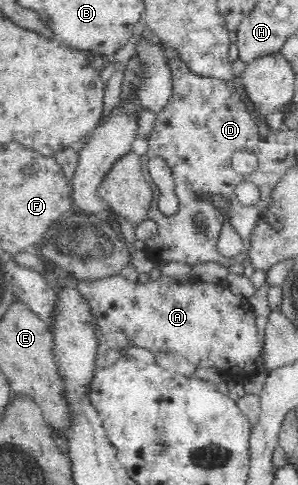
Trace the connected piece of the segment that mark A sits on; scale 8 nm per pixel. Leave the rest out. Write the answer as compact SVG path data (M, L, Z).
M160 272L160 277L154 279L154 281L148 280L147 283L141 283L134 279L125 278L124 276L118 275L108 275L106 277L98 277L92 280L84 280L78 279L76 283L76 288L74 288L78 294L80 294L80 298L82 301L86 303L88 306L88 312L91 313L91 317L94 320L94 324L98 328L98 332L100 333L101 338L98 339L100 343L106 345L107 348L121 349L126 346L142 346L151 350L152 353L156 353L158 350L163 350L167 353L170 352L179 352L184 358L188 359L188 361L196 367L202 368L218 368L221 371L227 370L232 367L241 368L241 372L246 375L248 378L250 375L253 375L259 365L259 358L261 355L260 351L260 341L258 340L258 327L255 322L255 315L250 307L248 307L248 300L246 298L240 298L240 296L236 296L236 299L232 301L232 297L230 297L230 301L228 301L228 297L224 297L222 293L226 293L226 288L224 285L214 284L211 282L202 282L198 279L191 278L186 283L180 283L178 280L174 278L168 277L168 275L163 275Z

